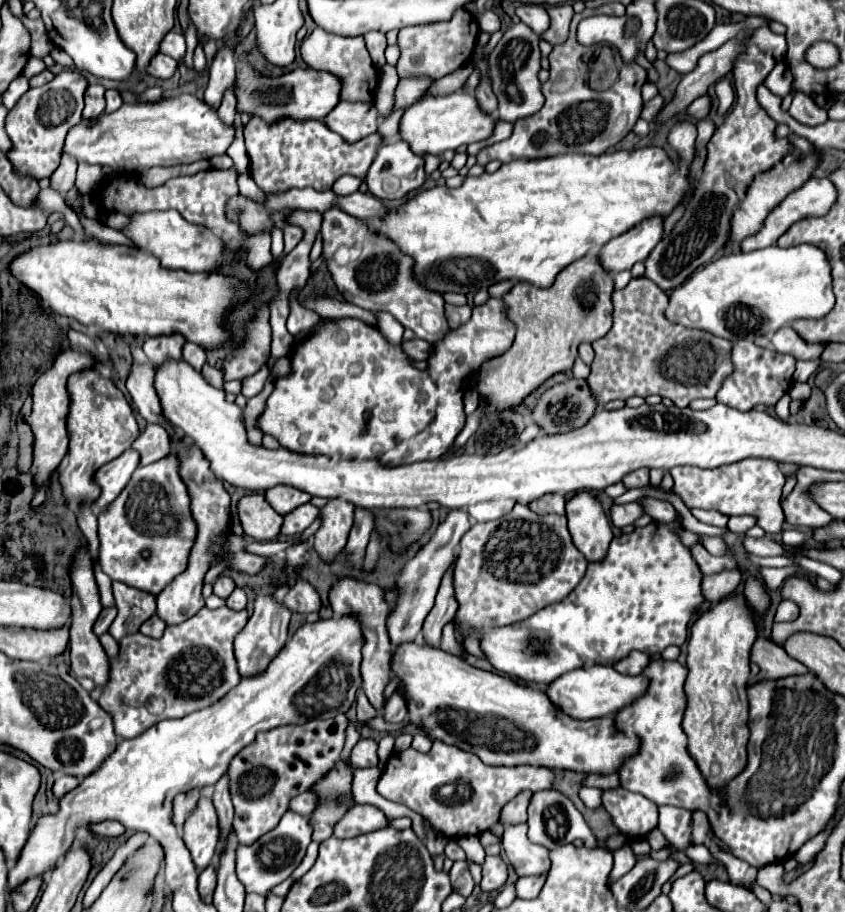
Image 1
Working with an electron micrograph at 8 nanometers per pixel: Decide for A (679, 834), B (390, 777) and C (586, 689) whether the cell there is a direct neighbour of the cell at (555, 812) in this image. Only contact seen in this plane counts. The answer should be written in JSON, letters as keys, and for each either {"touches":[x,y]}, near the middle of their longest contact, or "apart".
{"A":"apart","B":{"touches":[543,790]},"C":"apart"}

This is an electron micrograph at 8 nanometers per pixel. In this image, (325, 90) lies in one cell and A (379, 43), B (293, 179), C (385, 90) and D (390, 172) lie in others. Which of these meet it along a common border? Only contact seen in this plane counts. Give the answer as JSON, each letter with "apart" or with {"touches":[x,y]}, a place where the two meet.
{"A":"apart","B":{"touches":[286,116]},"C":"apart","D":"apart"}

